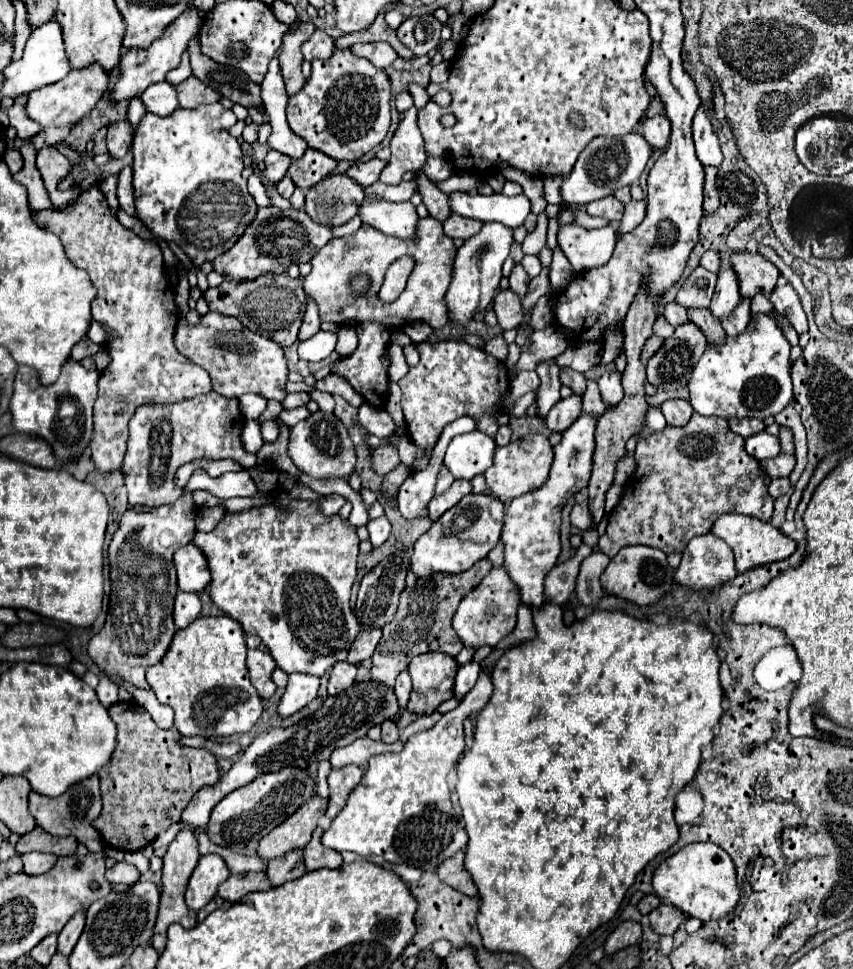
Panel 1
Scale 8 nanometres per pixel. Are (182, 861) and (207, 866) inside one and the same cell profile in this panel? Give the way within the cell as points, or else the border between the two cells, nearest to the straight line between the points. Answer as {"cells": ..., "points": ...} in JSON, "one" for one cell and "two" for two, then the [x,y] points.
{"cells":"two","points":[[197,913],[187,906],[184,895],[189,878],[195,871],[200,856]]}

